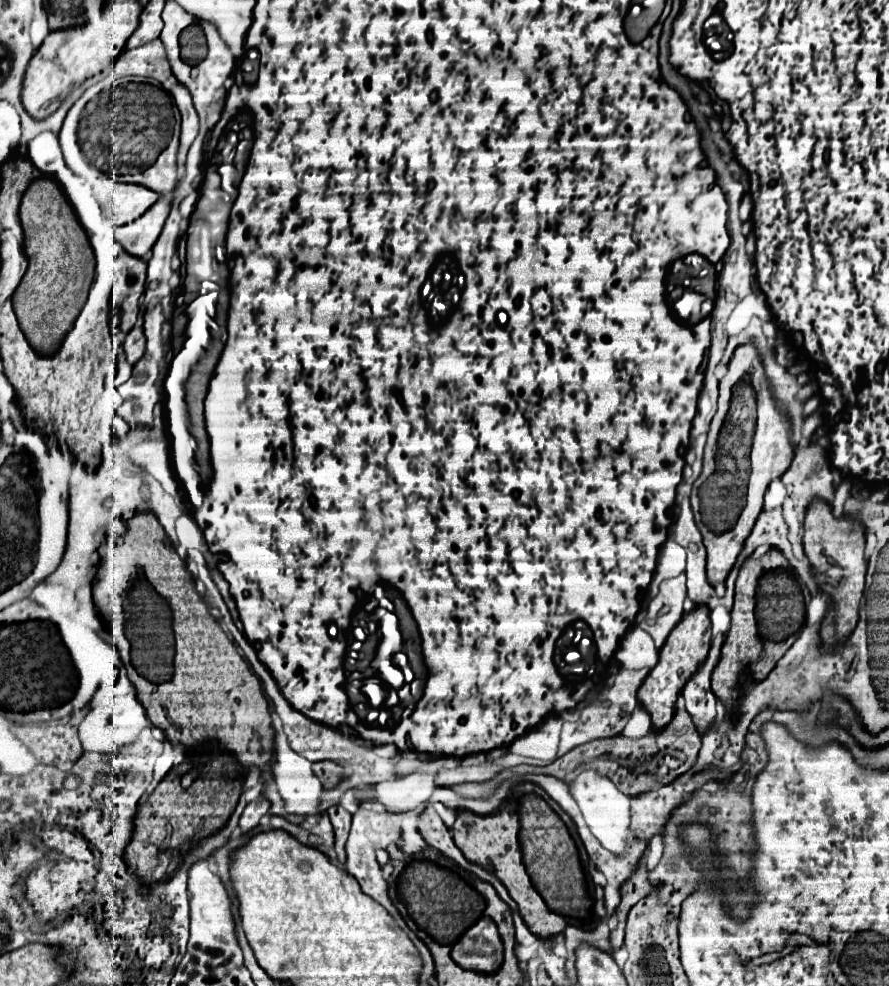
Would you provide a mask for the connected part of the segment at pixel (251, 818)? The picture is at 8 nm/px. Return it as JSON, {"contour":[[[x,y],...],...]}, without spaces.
{"contour":[[[257,799],[253,803],[249,803],[241,815],[241,821],[239,821],[239,827],[241,827],[241,833],[249,833],[253,831],[257,825],[259,825],[259,819],[269,811],[269,803],[265,799]]]}

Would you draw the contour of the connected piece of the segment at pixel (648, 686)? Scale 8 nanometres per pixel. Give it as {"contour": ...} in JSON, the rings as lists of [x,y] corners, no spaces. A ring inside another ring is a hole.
{"contour":[[[695,607],[687,617],[681,619],[681,623],[671,631],[671,635],[667,637],[661,653],[659,653],[659,661],[657,665],[651,669],[651,673],[647,675],[645,683],[641,685],[639,693],[637,693],[637,701],[639,705],[649,713],[651,717],[651,727],[655,731],[661,731],[665,725],[669,725],[669,721],[673,719],[675,713],[675,703],[679,693],[685,687],[685,681],[689,681],[689,677],[693,677],[693,673],[697,673],[701,661],[705,661],[707,653],[711,647],[711,621],[709,621],[709,609],[705,607]]]}

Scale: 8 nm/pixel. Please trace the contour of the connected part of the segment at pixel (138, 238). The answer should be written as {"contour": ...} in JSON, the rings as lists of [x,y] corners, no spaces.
{"contour":[[[157,201],[143,217],[139,217],[129,225],[119,227],[115,239],[119,241],[123,251],[131,253],[133,257],[145,259],[145,255],[155,245],[167,215],[169,215],[169,205],[163,201]]]}

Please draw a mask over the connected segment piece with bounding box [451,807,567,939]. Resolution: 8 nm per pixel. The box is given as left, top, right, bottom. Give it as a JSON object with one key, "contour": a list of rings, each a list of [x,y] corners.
{"contour":[[[503,807],[497,815],[489,815],[489,817],[479,817],[469,811],[461,811],[461,813],[457,813],[457,821],[455,821],[451,833],[453,833],[455,845],[461,849],[461,853],[465,855],[467,861],[481,865],[485,871],[495,873],[497,879],[503,881],[509,895],[517,903],[519,913],[521,913],[525,925],[529,927],[529,931],[541,939],[553,939],[555,935],[563,933],[567,919],[559,913],[553,913],[545,905],[541,895],[535,891],[535,887],[525,871],[525,865],[523,865],[523,855],[521,855],[521,845],[519,845],[519,829],[521,829],[521,825],[519,825],[517,817]]]}

